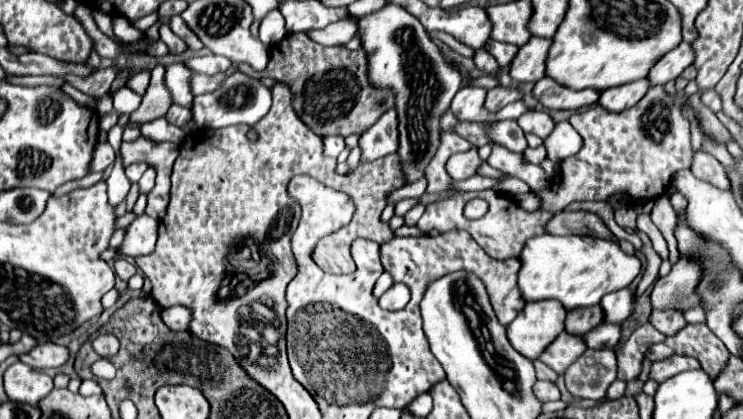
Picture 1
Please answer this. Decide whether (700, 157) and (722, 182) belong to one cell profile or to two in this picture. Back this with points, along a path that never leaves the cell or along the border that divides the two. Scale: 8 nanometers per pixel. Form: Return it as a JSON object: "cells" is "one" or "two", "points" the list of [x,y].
{"cells":"one","points":[[716,166]]}

